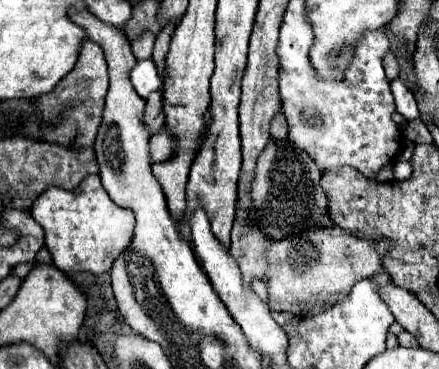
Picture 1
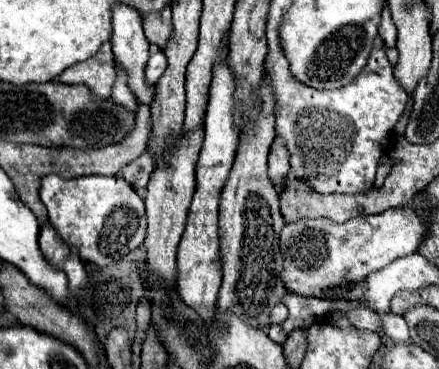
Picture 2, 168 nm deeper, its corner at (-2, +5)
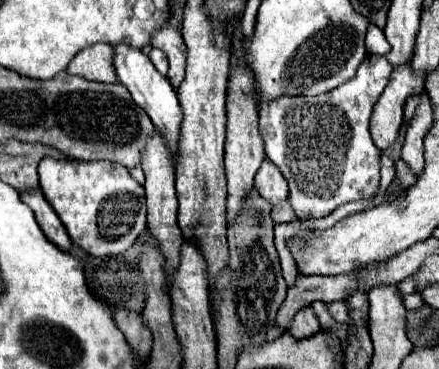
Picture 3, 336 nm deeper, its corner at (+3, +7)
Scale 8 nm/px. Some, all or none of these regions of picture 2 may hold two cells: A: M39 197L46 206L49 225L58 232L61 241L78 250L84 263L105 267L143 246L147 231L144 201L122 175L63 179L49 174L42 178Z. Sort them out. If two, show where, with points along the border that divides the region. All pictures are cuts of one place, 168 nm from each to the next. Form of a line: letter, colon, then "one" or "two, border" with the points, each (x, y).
A: one

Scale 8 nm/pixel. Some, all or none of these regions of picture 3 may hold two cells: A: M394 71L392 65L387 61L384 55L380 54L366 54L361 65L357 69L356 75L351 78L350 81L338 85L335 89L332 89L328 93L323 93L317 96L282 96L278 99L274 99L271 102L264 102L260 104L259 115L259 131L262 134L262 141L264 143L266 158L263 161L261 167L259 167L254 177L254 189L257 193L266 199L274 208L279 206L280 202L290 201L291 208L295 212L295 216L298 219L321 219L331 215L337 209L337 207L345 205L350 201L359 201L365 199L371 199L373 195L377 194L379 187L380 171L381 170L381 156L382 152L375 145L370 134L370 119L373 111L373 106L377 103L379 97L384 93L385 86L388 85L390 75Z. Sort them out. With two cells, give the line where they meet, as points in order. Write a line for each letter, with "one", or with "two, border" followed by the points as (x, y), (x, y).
A: two, border (267, 157), (286, 181), (288, 199)

